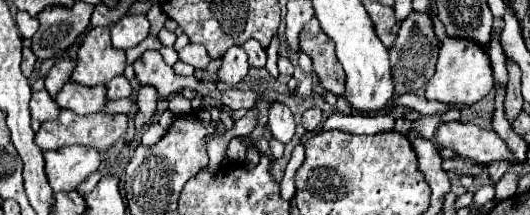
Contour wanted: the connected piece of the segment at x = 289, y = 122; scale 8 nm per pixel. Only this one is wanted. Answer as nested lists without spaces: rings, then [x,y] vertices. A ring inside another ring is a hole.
[[[277,100],[269,104],[269,128],[273,136],[283,144],[287,144],[295,134],[295,118],[291,110]]]

